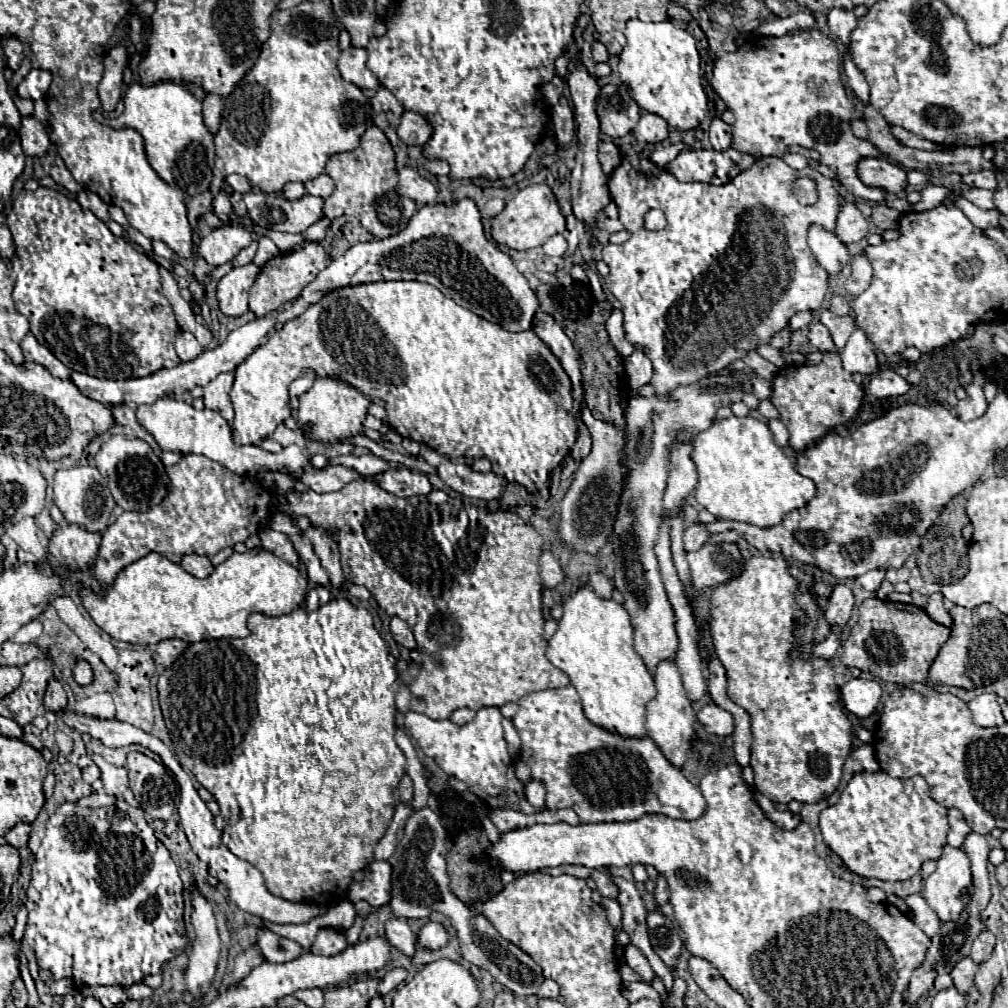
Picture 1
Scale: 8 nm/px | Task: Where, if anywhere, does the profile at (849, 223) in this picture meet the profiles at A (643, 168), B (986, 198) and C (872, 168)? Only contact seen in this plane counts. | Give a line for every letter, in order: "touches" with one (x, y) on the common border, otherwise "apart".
A: touches (836, 216)
B: apart
C: apart

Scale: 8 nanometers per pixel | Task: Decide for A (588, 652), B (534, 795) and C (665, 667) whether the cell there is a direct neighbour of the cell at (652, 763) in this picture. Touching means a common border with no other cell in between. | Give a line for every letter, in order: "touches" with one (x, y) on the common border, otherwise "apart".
A: touches (595, 723)
B: touches (544, 789)
C: touches (662, 753)

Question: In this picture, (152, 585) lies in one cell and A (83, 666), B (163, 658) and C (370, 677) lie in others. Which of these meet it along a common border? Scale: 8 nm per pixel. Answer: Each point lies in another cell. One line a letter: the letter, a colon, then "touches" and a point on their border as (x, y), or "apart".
A: apart
B: touches (170, 638)
C: touches (267, 616)

